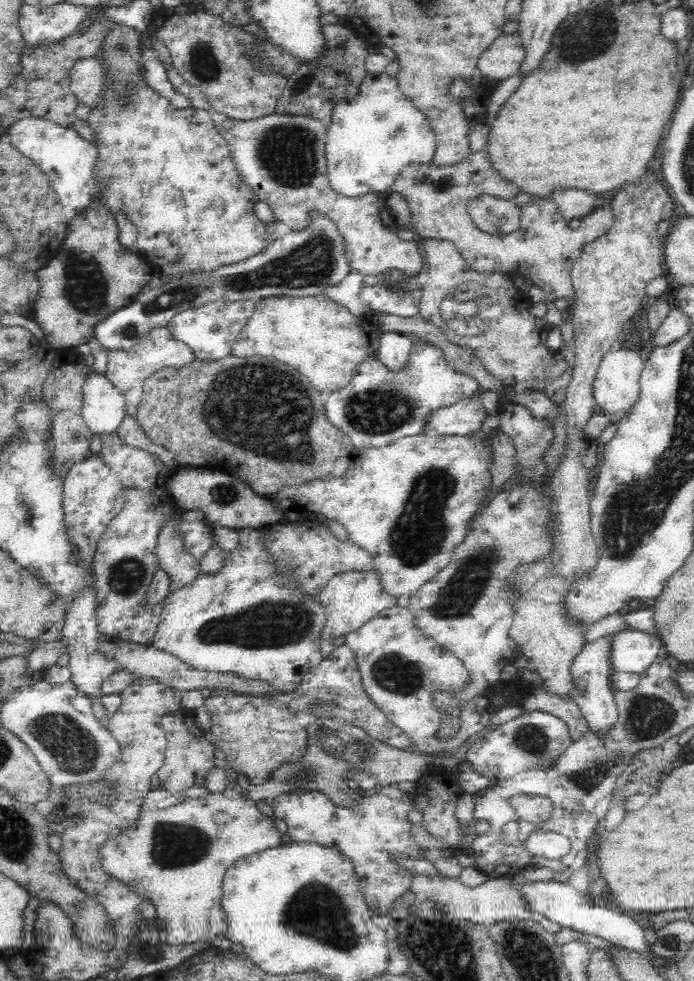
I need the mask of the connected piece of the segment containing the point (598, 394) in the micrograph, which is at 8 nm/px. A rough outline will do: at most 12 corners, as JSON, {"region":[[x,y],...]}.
{"region":[[613,347],[599,362],[592,393],[614,423],[636,402],[639,350]]}

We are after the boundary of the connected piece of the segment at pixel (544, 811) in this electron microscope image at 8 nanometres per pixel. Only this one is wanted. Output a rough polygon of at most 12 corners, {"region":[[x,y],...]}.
{"region":[[515,794],[514,814],[536,827],[554,814],[548,797]]}

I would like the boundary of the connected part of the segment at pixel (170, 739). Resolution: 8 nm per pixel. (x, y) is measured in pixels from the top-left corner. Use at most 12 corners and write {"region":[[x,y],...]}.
{"region":[[183,706],[161,719],[167,740],[157,770],[171,795],[205,790],[215,744]]}

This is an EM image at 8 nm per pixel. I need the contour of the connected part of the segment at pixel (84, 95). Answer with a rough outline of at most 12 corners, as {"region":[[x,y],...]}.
{"region":[[99,56],[80,60],[70,84],[76,98],[92,108],[103,85]]}

